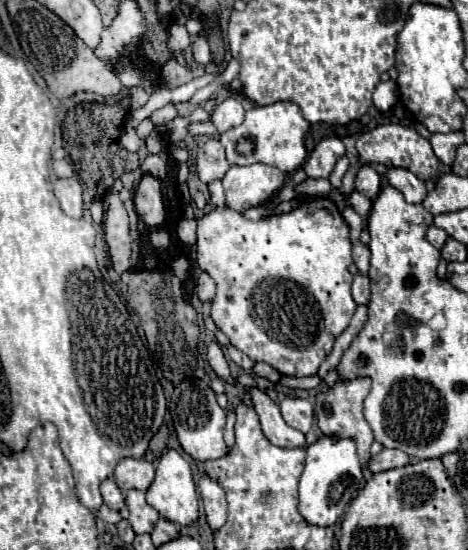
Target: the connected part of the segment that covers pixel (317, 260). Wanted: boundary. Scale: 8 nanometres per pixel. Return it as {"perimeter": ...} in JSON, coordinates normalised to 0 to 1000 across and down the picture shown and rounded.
{"perimeter":[[[665,360],[643,367],[635,378],[626,378],[622,385],[609,389],[579,389],[566,393],[549,404],[541,400],[524,400],[511,385],[476,375],[476,378],[455,378],[451,385],[434,389],[421,400],[421,480],[459,509],[464,516],[464,535],[455,542],[455,560],[451,560],[451,578],[459,585],[459,593],[481,604],[494,618],[494,625],[524,640],[541,658],[571,658],[575,665],[583,665],[596,680],[605,684],[622,684],[622,687],[652,687],[652,684],[669,684],[677,680],[686,658],[694,655],[694,647],[707,640],[707,629],[716,622],[716,615],[746,593],[763,553],[750,542],[750,513],[754,502],[746,495],[746,480],[754,480],[750,469],[750,440],[746,440],[746,411],[733,400],[720,371],[707,360]]]}

